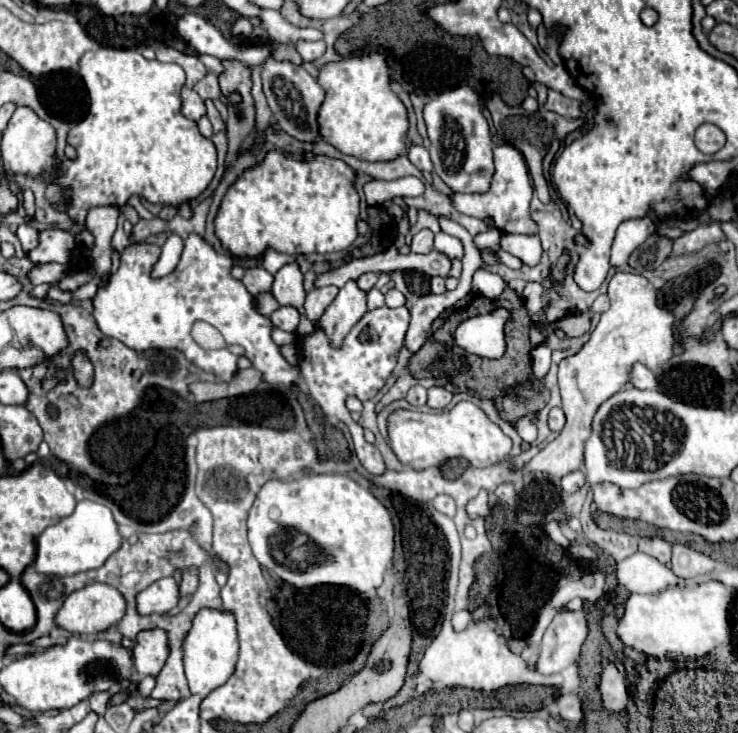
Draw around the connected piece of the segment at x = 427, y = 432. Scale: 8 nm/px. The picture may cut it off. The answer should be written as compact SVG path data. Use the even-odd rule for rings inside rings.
M458 402L452 410L438 414L394 410L388 416L388 442L396 458L412 470L440 466L450 458L464 458L476 468L488 468L508 458L512 448L512 440L472 402Z

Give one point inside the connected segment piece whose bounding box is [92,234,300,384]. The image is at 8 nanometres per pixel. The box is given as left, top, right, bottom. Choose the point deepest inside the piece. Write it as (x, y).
(143, 312)

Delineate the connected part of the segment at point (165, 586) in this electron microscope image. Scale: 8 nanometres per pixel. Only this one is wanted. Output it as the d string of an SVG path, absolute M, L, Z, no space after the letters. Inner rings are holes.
M168 576L140 592L138 600L138 612L140 614L152 614L152 612L170 612L178 600L180 600L180 584Z

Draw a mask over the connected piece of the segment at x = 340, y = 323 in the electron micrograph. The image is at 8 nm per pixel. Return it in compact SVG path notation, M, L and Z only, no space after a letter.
M350 280L344 288L340 288L336 300L326 308L318 324L324 332L328 332L332 344L342 344L342 338L366 312L366 292L358 288L356 280Z

